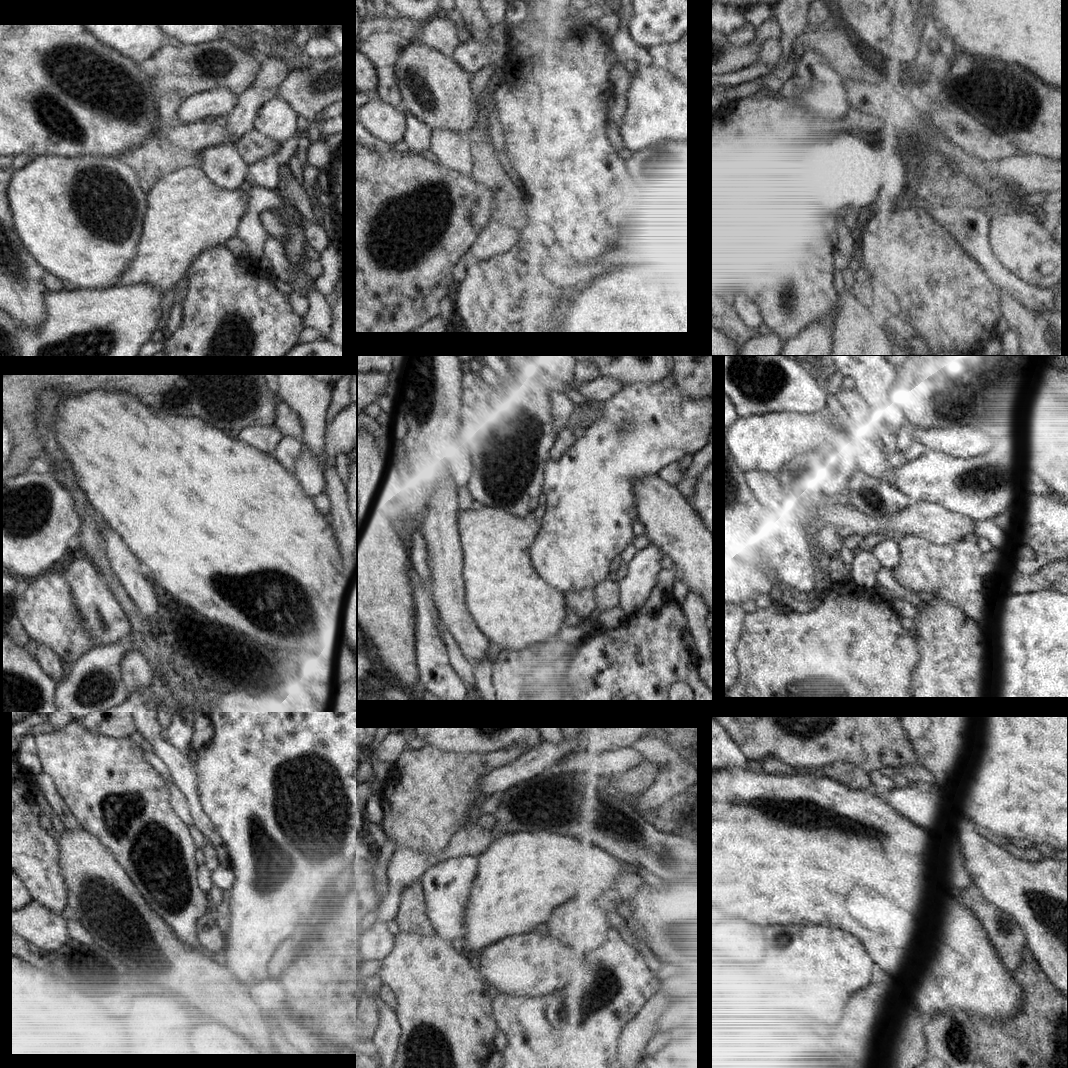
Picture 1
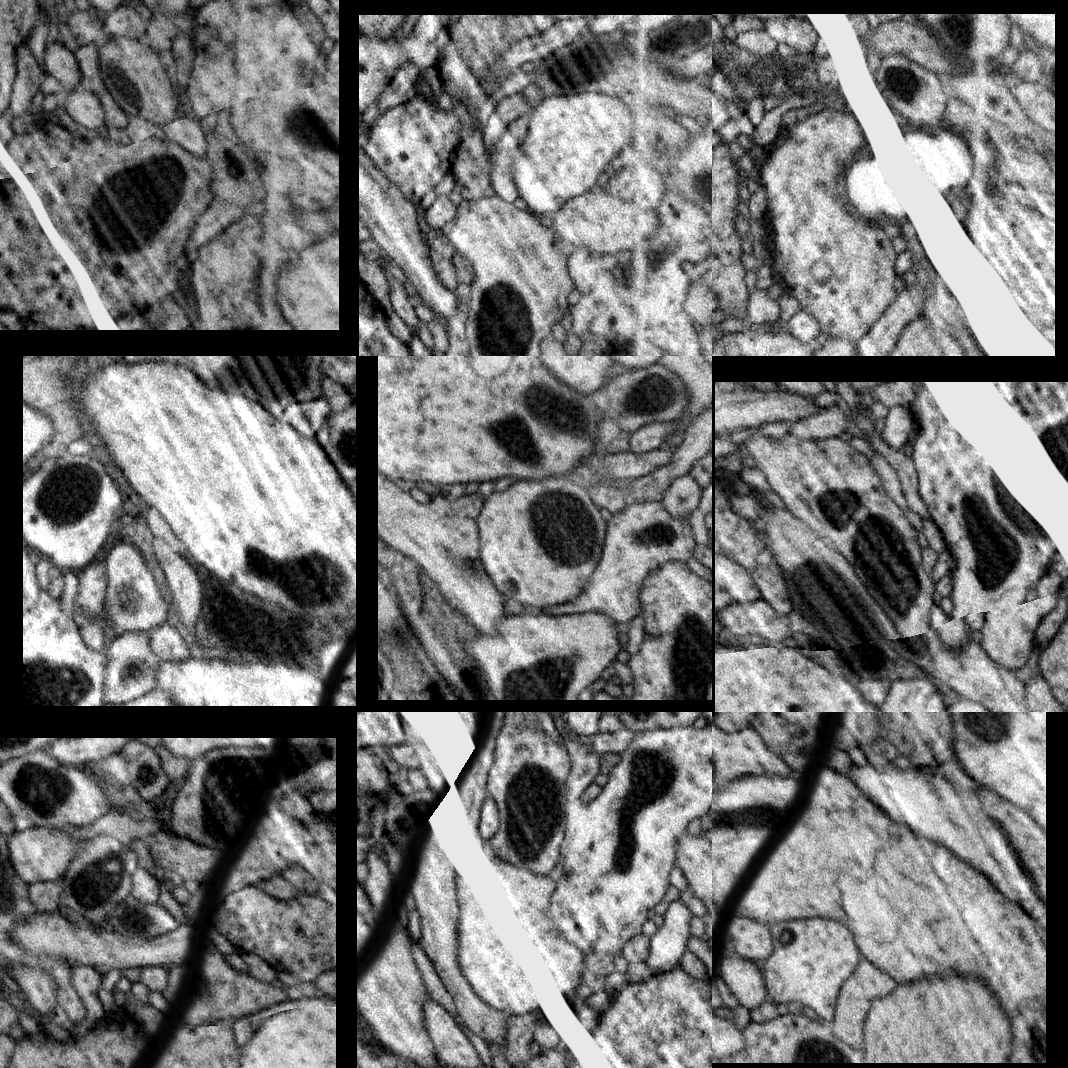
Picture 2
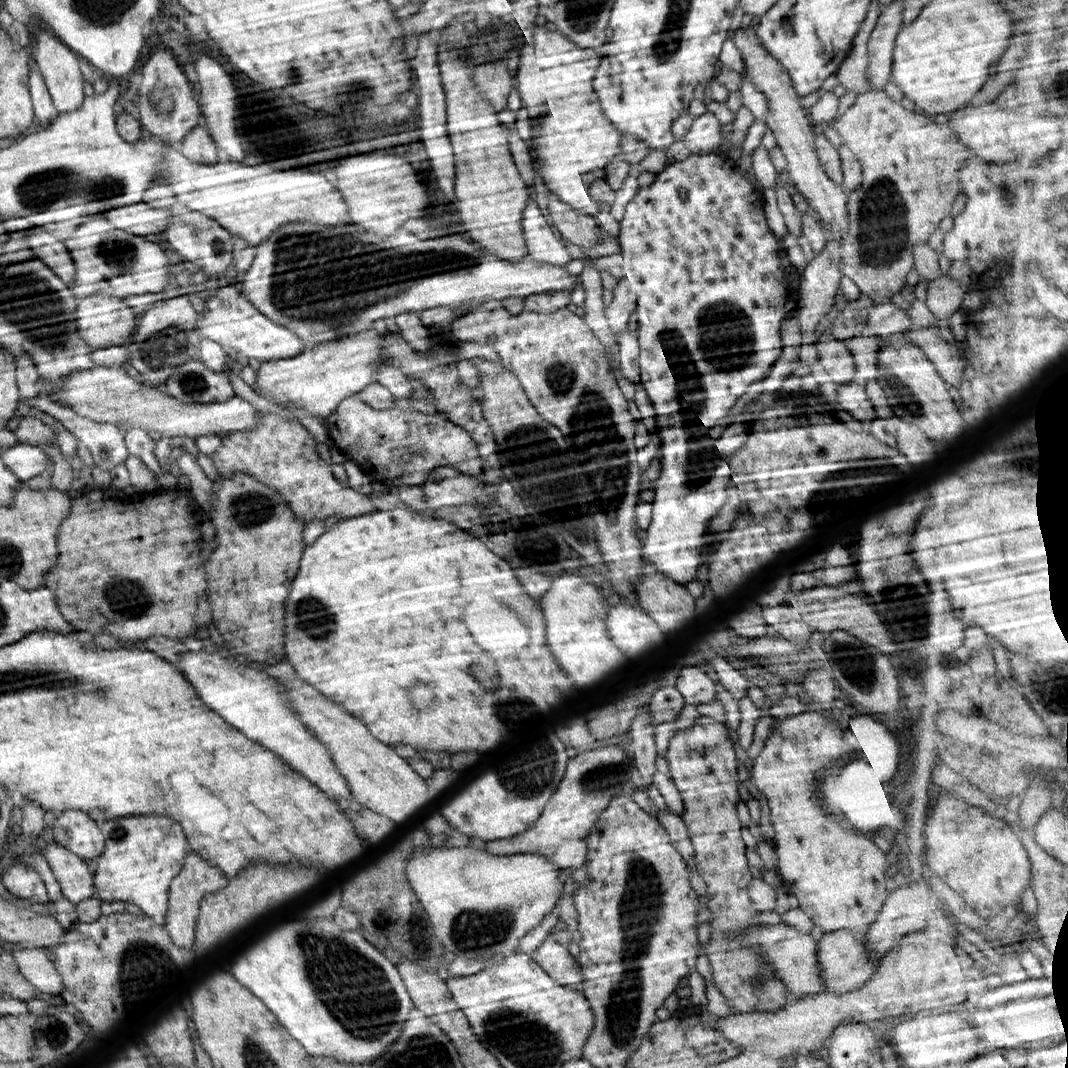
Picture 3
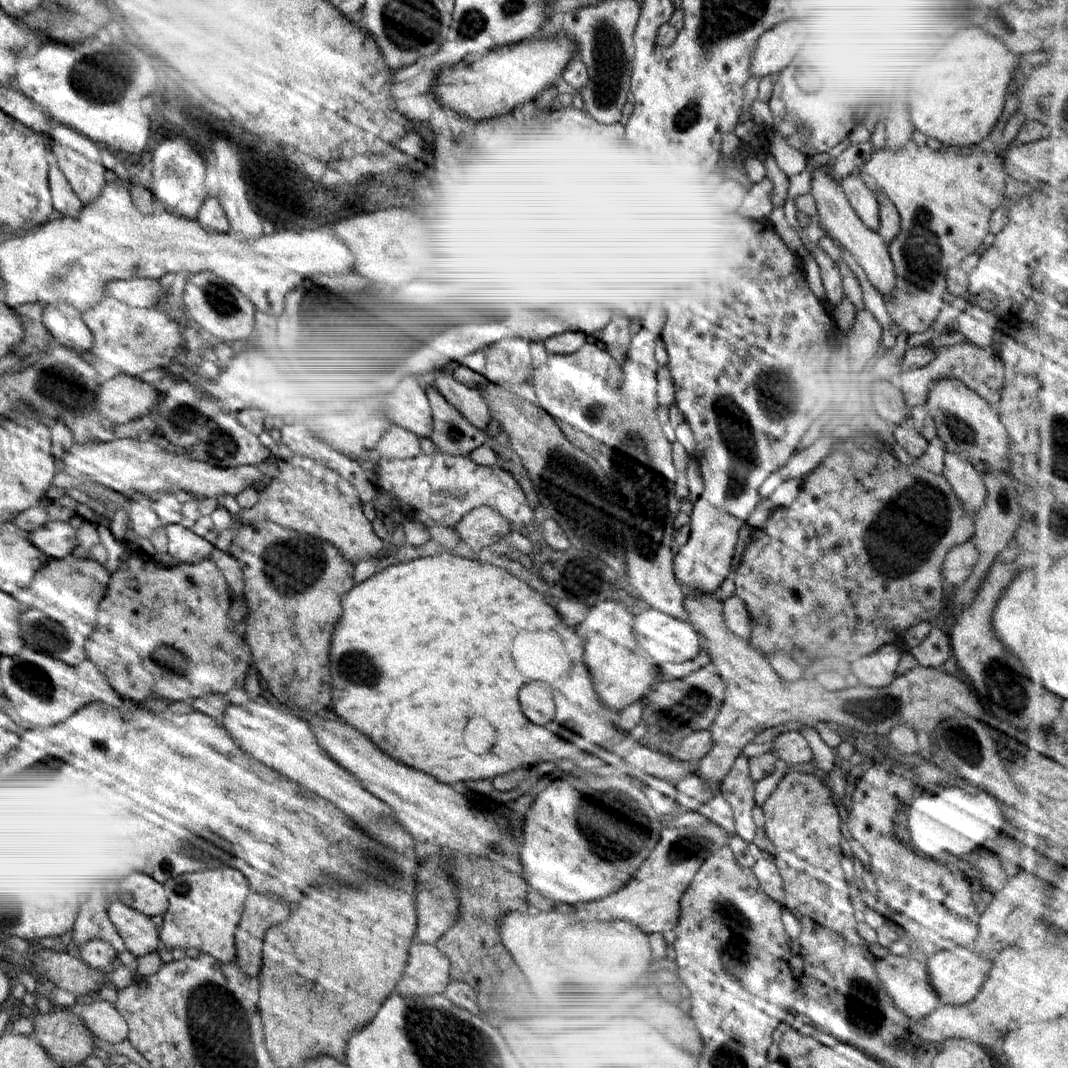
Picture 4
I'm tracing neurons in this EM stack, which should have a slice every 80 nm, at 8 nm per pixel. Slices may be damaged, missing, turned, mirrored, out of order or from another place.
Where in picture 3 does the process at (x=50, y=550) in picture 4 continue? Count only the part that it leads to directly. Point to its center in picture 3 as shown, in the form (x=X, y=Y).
(x=25, y=462)

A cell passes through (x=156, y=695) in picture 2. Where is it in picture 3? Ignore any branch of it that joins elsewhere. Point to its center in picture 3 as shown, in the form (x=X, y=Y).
(x=137, y=219)

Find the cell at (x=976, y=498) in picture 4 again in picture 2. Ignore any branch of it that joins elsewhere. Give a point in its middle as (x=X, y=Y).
(x=185, y=132)

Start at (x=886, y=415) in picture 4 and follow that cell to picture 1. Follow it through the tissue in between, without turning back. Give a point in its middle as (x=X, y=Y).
(x=362, y=71)

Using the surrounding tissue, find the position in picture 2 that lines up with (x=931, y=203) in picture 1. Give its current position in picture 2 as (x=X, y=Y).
(x=1024, y=188)

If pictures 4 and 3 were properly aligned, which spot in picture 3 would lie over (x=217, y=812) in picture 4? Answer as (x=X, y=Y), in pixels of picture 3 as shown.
(x=156, y=755)

